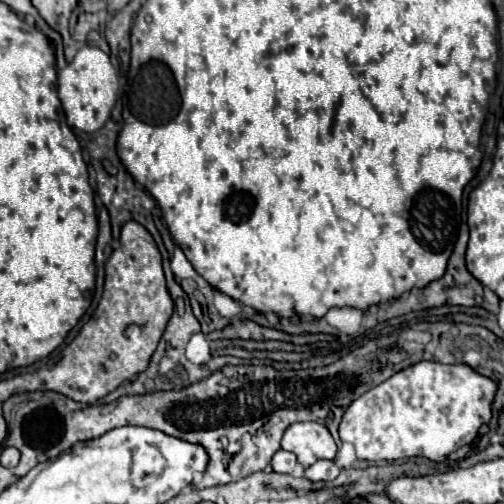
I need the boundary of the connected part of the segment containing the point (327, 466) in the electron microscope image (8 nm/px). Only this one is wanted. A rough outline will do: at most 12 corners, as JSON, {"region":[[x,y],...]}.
{"region":[[317,460],[305,470],[313,482],[335,480],[339,468],[333,460]]}

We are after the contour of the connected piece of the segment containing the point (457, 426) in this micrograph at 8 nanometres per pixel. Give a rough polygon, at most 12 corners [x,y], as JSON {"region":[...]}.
{"region":[[417,362],[361,394],[339,438],[361,460],[479,446],[497,382]]}

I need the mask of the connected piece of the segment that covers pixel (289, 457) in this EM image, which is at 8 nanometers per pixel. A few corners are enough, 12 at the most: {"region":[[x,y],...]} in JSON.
{"region":[[279,450],[271,458],[273,472],[291,474],[297,458]]}

